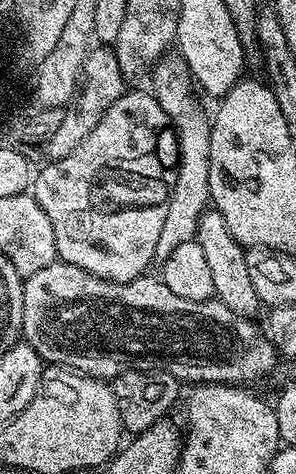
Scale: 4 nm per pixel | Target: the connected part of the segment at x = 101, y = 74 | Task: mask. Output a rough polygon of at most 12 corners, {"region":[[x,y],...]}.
{"region":[[114,48],[87,54],[45,153],[60,161],[121,99]]}

